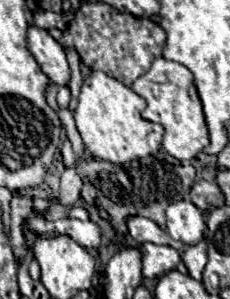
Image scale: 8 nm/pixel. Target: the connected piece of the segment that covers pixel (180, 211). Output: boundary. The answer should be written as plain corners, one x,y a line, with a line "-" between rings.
187,200
173,202
167,208
167,232
171,238
183,244
195,244
203,238
205,232
205,218
203,212

